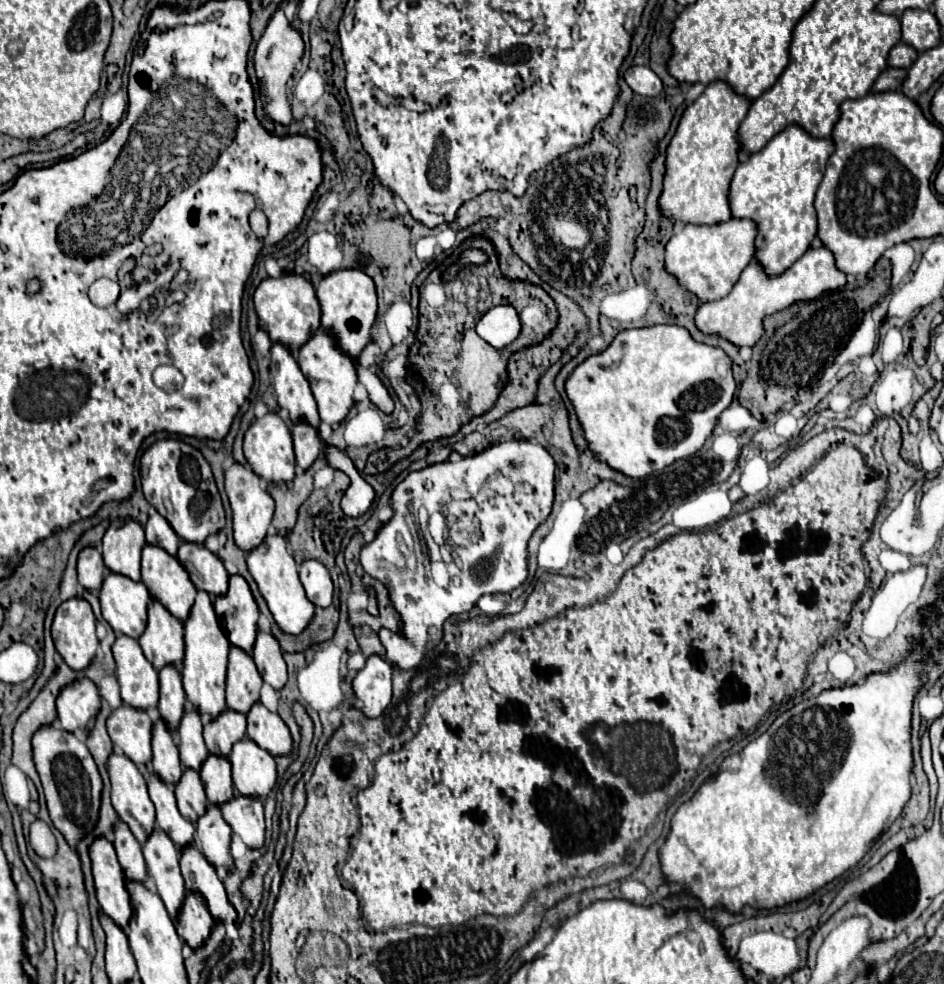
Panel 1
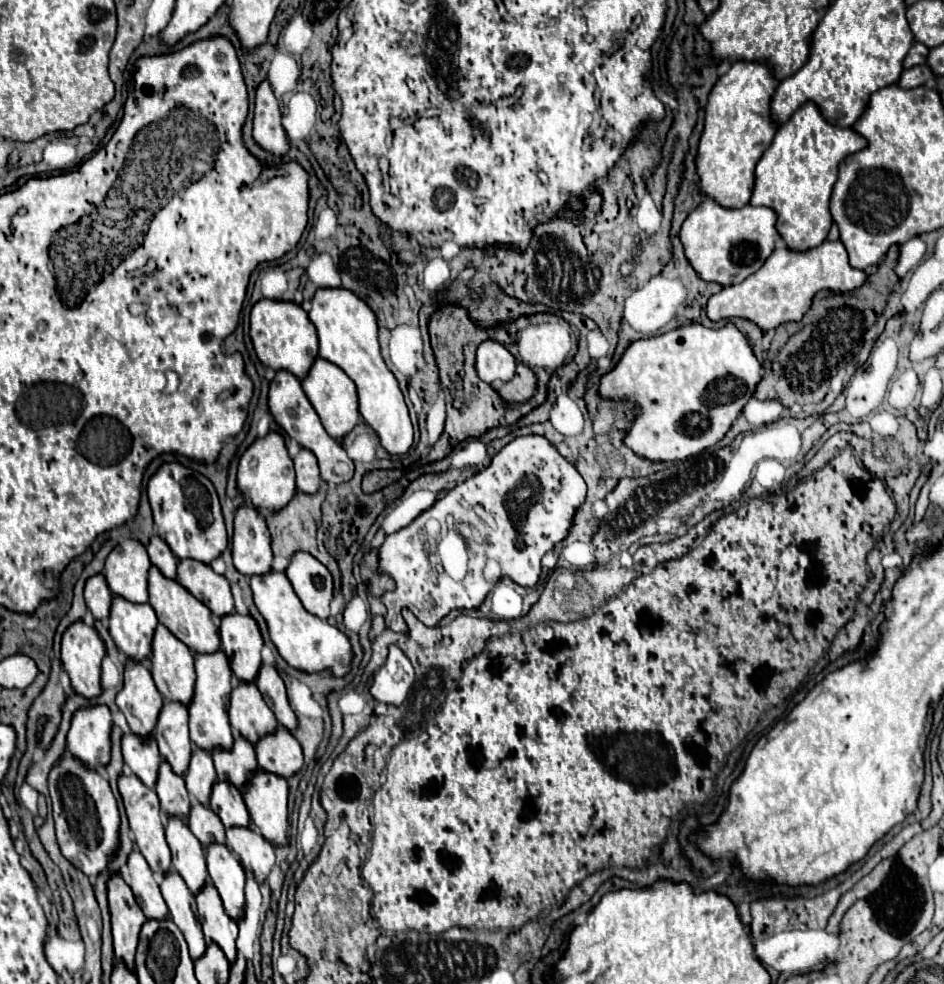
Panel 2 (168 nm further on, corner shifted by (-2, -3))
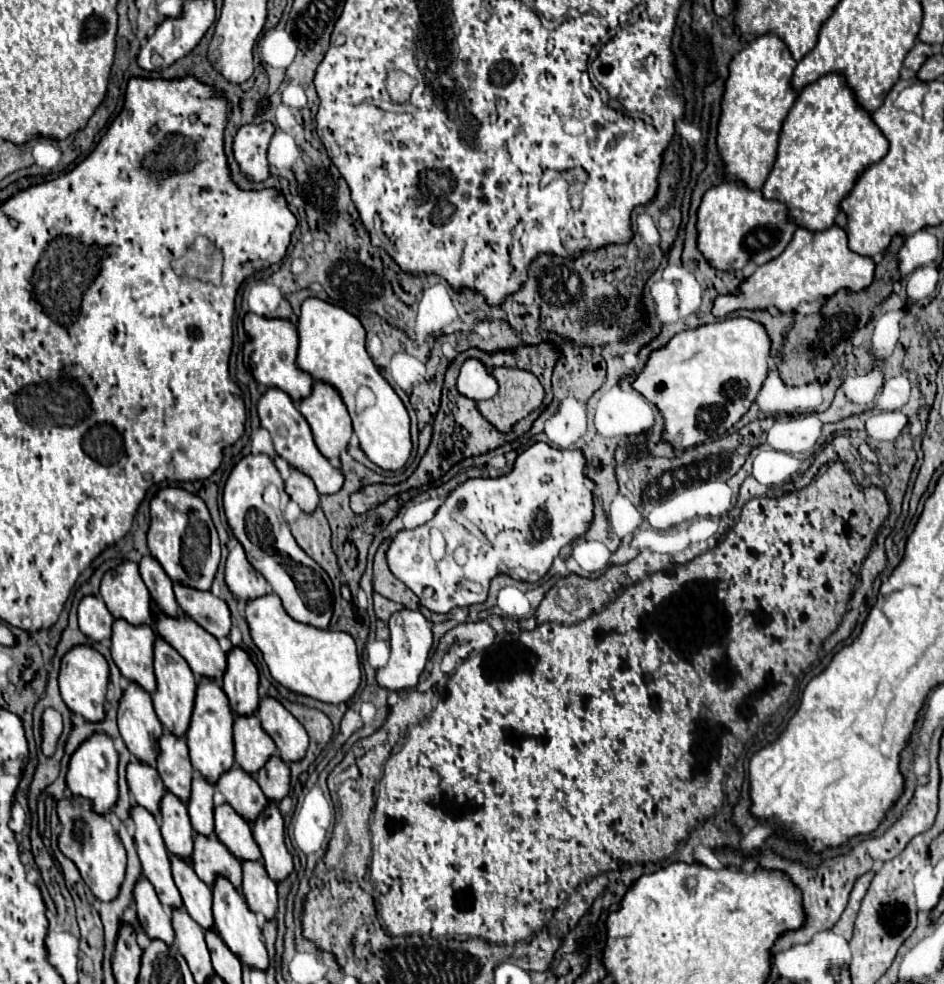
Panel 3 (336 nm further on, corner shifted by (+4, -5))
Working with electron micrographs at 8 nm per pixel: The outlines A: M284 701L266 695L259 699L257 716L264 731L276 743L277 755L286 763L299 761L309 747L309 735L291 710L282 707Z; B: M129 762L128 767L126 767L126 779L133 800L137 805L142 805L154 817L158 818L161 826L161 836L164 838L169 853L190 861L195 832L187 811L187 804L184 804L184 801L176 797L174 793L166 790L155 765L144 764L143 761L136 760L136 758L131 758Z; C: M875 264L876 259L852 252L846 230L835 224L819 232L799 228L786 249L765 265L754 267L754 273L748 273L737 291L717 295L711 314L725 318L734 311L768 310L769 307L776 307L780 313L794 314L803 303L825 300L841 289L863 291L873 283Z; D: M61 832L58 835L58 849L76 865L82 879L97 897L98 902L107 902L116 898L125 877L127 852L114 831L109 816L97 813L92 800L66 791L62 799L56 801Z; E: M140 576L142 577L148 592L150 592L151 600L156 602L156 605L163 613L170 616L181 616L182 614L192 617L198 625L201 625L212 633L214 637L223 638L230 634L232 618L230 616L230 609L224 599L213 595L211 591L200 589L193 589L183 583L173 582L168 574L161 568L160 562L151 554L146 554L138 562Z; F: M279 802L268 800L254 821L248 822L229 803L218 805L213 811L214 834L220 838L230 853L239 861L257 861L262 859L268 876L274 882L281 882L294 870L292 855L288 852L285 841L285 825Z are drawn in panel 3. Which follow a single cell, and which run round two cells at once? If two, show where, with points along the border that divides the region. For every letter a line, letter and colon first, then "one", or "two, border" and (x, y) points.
A: one
B: two, border (166, 790), (159, 800), (158, 818)
C: one
D: one
E: two, border (173, 582), (172, 590), (175, 601), (183, 613)
F: two, border (250, 823), (251, 833), (259, 848), (261, 858)

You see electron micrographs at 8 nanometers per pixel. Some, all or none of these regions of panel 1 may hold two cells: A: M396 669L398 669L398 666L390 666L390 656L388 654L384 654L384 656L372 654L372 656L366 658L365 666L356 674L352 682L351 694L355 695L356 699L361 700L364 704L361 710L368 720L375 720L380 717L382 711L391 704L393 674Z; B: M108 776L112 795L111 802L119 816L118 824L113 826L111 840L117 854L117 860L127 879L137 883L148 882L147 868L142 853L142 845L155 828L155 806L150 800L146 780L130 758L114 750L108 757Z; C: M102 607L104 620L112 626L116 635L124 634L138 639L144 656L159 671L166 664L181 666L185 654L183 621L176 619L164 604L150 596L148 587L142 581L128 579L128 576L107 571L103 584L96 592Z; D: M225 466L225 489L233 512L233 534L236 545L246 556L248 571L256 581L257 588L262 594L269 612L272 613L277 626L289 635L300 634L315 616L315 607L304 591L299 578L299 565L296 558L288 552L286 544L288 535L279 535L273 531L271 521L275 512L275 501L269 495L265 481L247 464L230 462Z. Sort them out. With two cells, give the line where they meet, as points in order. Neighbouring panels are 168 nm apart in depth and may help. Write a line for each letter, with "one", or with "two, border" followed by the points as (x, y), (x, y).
A: one
B: two, border (119, 820), (121, 819), (127, 825), (140, 845)
C: two, border (151, 597), (146, 607), (145, 627), (143, 632), (136, 638)
D: two, border (271, 530), (266, 534), (261, 543), (246, 553)

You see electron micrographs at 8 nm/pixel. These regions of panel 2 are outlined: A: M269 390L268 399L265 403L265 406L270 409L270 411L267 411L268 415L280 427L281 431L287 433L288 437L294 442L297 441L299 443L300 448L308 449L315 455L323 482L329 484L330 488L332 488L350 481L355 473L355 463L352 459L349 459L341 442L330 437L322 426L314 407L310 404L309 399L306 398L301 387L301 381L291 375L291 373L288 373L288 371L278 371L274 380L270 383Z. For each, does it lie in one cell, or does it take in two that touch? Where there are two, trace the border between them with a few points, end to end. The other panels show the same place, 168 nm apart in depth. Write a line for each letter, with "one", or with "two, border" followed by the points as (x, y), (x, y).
A: one

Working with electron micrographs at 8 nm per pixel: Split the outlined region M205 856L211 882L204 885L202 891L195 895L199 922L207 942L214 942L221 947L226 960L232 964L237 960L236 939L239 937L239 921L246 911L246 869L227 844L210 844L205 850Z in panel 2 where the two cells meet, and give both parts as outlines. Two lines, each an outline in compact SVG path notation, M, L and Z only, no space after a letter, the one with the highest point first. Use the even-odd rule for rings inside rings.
M210 844L205 856L211 884L218 892L225 913L239 924L246 911L246 869L227 844Z
M211 882L195 895L195 903L207 942L216 943L221 947L226 960L230 964L234 963L237 960L236 939L239 937L239 924L226 915L218 892Z

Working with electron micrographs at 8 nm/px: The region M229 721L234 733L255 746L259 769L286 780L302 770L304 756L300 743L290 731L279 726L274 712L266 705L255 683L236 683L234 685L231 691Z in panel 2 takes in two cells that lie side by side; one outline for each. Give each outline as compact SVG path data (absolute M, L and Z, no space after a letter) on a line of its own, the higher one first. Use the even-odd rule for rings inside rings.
M236 683L231 691L229 721L234 733L255 746L279 726L255 683Z
M278 726L275 733L265 735L255 745L259 769L290 779L302 770L304 756L302 747L290 731Z

